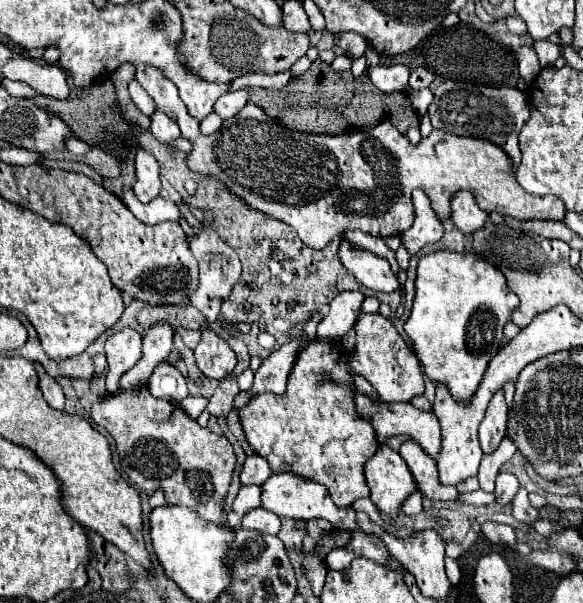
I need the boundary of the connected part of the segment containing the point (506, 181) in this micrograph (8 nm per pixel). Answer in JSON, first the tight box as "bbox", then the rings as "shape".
{"bbox":[136,63,566,249],"shape":[[[144,63],[136,65],[136,81],[148,91],[148,95],[156,101],[160,111],[178,123],[182,137],[192,143],[192,151],[188,153],[186,159],[190,171],[202,177],[220,179],[224,187],[234,191],[234,195],[238,199],[244,199],[244,203],[250,205],[252,209],[294,227],[300,239],[314,249],[324,249],[334,237],[340,237],[348,229],[362,229],[382,239],[404,233],[414,219],[414,207],[412,207],[414,189],[422,189],[430,197],[432,209],[436,211],[436,217],[440,221],[450,219],[450,197],[454,195],[454,191],[462,191],[462,189],[470,191],[476,203],[480,205],[480,209],[484,209],[486,213],[496,211],[500,215],[510,215],[514,219],[554,219],[554,221],[562,221],[566,213],[564,203],[556,195],[540,197],[526,193],[514,177],[510,157],[500,147],[484,139],[460,137],[434,129],[428,137],[422,137],[418,145],[412,145],[406,139],[406,135],[398,133],[398,129],[388,119],[382,119],[372,129],[352,131],[344,135],[298,133],[268,119],[264,111],[254,103],[242,107],[232,119],[224,119],[222,127],[216,133],[204,135],[198,129],[198,121],[192,119],[192,115],[188,115],[178,95],[178,89],[162,75],[158,67],[148,67]]]}

